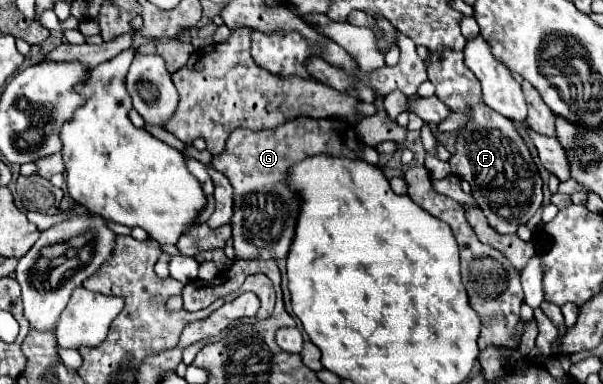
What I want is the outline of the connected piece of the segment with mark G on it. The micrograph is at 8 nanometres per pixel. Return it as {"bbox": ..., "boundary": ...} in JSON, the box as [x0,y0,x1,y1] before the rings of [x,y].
{"bbox":[210,116,362,260],"boundary":[[[300,116],[296,120],[288,120],[286,124],[280,124],[270,130],[246,130],[246,128],[236,128],[228,140],[226,148],[222,154],[212,156],[210,168],[218,170],[224,174],[232,188],[234,188],[234,216],[232,216],[232,240],[234,240],[234,250],[238,260],[282,260],[290,252],[290,244],[294,238],[294,228],[296,220],[300,214],[300,196],[294,192],[294,188],[288,184],[288,172],[292,170],[294,164],[304,160],[306,156],[316,156],[316,154],[330,154],[330,156],[344,156],[344,158],[362,158],[362,140],[358,138],[354,126],[348,120],[338,120],[338,118],[306,118]]]}

